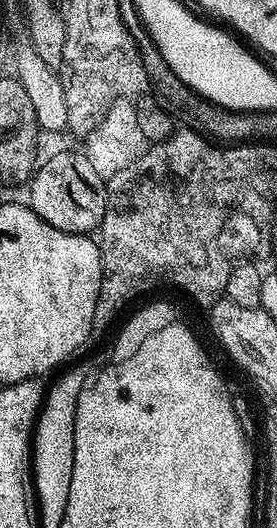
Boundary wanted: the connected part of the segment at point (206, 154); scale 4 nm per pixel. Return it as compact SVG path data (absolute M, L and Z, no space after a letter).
M119 94L112 96L112 100L107 102L104 111L100 112L99 119L88 127L87 131L82 131L76 135L75 152L80 155L80 159L92 166L92 158L90 158L90 140L94 134L102 134L100 128L102 124L110 118L110 114L114 114L114 110L130 110L130 116L134 118L136 124L136 132L130 134L132 142L136 140L136 144L130 148L130 158L116 170L94 170L96 171L99 183L102 186L103 192L103 210L102 218L100 219L100 226L98 229L98 243L100 246L100 269L102 270L103 278L100 279L100 289L98 290L98 298L96 299L96 309L94 310L94 324L97 329L104 328L116 316L116 311L127 302L131 296L136 296L139 292L144 292L147 288L155 286L159 280L165 280L168 284L173 284L176 288L181 288L184 292L189 292L198 303L203 306L209 306L215 303L216 300L224 296L224 287L226 286L226 278L230 278L230 270L238 262L243 261L244 258L240 255L240 152L216 152L217 143L214 143L207 136L196 140L198 133L194 130L184 127L174 121L168 119L168 132L161 137L150 137L144 133L143 128L140 128L139 121L139 104L130 104L126 102L126 96Z

